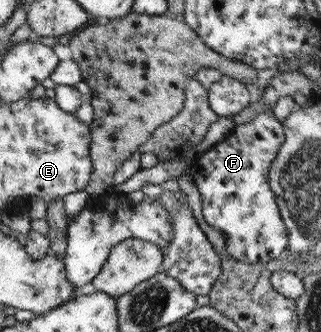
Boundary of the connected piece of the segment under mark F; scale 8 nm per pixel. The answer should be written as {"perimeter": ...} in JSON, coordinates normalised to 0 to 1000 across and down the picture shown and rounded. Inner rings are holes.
{"perimeter":[[[844,328],[788,337],[791,358],[729,377],[688,428],[614,464],[589,503],[626,602],[629,663],[685,696],[717,777],[766,795],[860,783],[897,738],[891,684],[835,560],[835,509],[885,425],[875,370]]]}

